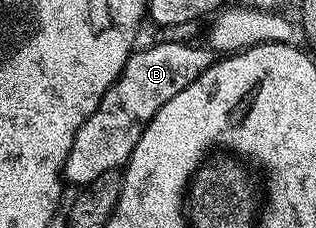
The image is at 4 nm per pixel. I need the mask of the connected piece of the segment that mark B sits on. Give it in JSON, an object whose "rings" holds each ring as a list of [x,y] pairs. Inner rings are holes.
{"rings":[[[162,39],[159,45],[150,45],[147,49],[139,48],[130,54],[122,73],[108,87],[104,99],[88,115],[88,119],[76,131],[76,139],[72,139],[72,151],[68,151],[68,159],[62,168],[63,178],[74,187],[91,185],[100,175],[121,170],[129,161],[140,135],[144,135],[144,127],[188,83],[196,80],[209,65],[216,60],[216,53],[209,47],[201,47],[197,43]]]}

